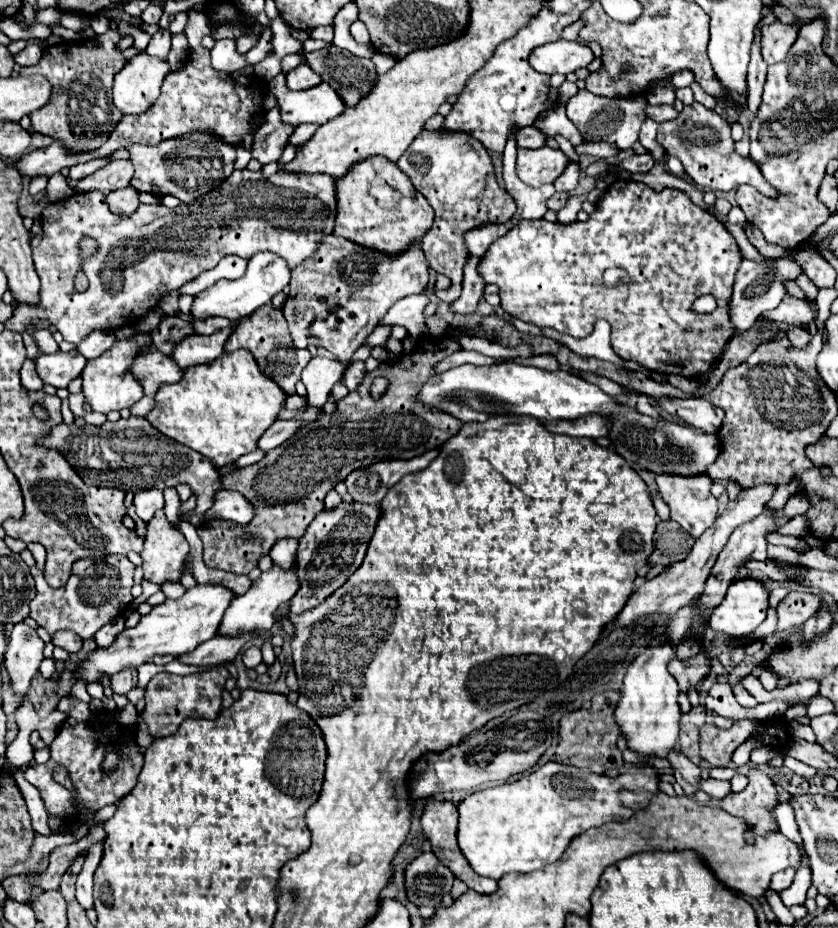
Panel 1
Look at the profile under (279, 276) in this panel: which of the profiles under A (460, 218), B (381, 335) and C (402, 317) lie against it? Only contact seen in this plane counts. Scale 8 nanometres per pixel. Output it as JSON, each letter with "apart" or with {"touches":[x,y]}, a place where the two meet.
{"A":"apart","B":"apart","C":"apart"}

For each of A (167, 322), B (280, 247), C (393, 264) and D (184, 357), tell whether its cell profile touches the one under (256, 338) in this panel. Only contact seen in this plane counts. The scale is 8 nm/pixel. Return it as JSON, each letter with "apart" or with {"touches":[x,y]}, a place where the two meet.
{"A":"apart","B":"apart","C":{"touches":[292,337]},"D":{"touches":[228,337]}}

